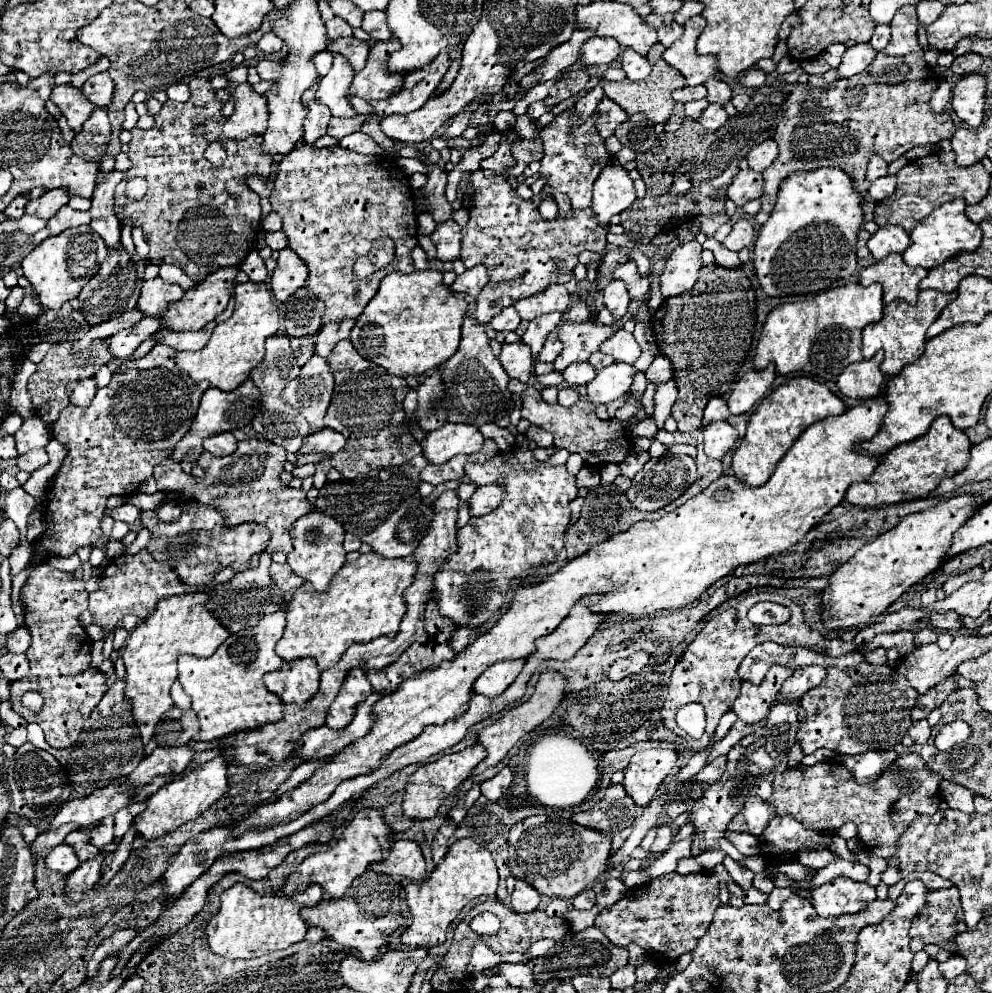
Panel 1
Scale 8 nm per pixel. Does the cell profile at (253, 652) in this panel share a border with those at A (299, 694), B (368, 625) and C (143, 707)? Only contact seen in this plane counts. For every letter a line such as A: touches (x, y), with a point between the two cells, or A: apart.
A: touches (268, 688)
B: touches (282, 633)
C: touches (198, 655)

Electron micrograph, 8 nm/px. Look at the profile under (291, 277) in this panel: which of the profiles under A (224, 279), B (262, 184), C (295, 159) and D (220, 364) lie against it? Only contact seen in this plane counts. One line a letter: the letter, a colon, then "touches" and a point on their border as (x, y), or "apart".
A: apart
B: apart
C: touches (302, 262)
D: touches (274, 299)

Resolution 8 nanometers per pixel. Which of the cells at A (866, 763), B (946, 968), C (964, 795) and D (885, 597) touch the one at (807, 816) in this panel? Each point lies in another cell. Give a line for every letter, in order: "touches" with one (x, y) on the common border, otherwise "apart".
A: touches (872, 780)
B: apart
C: touches (939, 789)
D: apart

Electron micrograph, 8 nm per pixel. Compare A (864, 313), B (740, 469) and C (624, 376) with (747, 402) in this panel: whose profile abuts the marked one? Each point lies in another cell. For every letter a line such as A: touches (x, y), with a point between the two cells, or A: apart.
A: touches (767, 366)
B: touches (760, 401)
C: apart

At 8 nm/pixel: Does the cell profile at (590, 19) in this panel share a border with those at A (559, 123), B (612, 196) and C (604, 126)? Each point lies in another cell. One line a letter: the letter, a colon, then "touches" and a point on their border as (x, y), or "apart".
A: apart
B: apart
C: apart

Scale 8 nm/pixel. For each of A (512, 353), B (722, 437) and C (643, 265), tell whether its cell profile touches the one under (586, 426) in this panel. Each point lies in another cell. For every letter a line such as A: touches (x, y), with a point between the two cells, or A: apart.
A: touches (519, 380)
B: apart
C: apart

